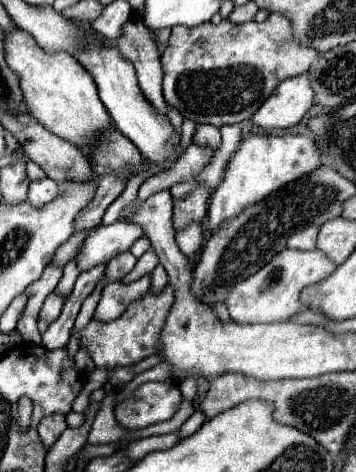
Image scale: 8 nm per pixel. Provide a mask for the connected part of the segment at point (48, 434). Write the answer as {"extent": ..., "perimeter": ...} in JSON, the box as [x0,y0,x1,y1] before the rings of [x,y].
{"extent":[38,415,67,450],"perimeter":[[[46,415],[40,423],[38,423],[38,435],[42,444],[48,450],[60,437],[67,428],[65,415]]]}

